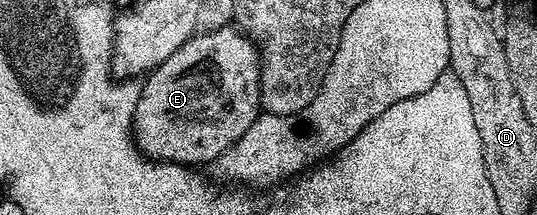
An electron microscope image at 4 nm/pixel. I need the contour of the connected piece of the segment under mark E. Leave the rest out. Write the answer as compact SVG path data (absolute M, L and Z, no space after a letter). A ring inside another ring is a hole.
M226 26L210 32L201 32L194 34L187 42L183 42L183 46L179 50L175 50L175 54L171 54L171 58L167 58L167 62L163 62L144 77L141 84L141 97L133 111L133 143L146 158L151 160L164 160L166 164L184 164L186 166L212 165L247 132L251 122L255 122L255 118L261 111L261 70L256 44L236 26Z

